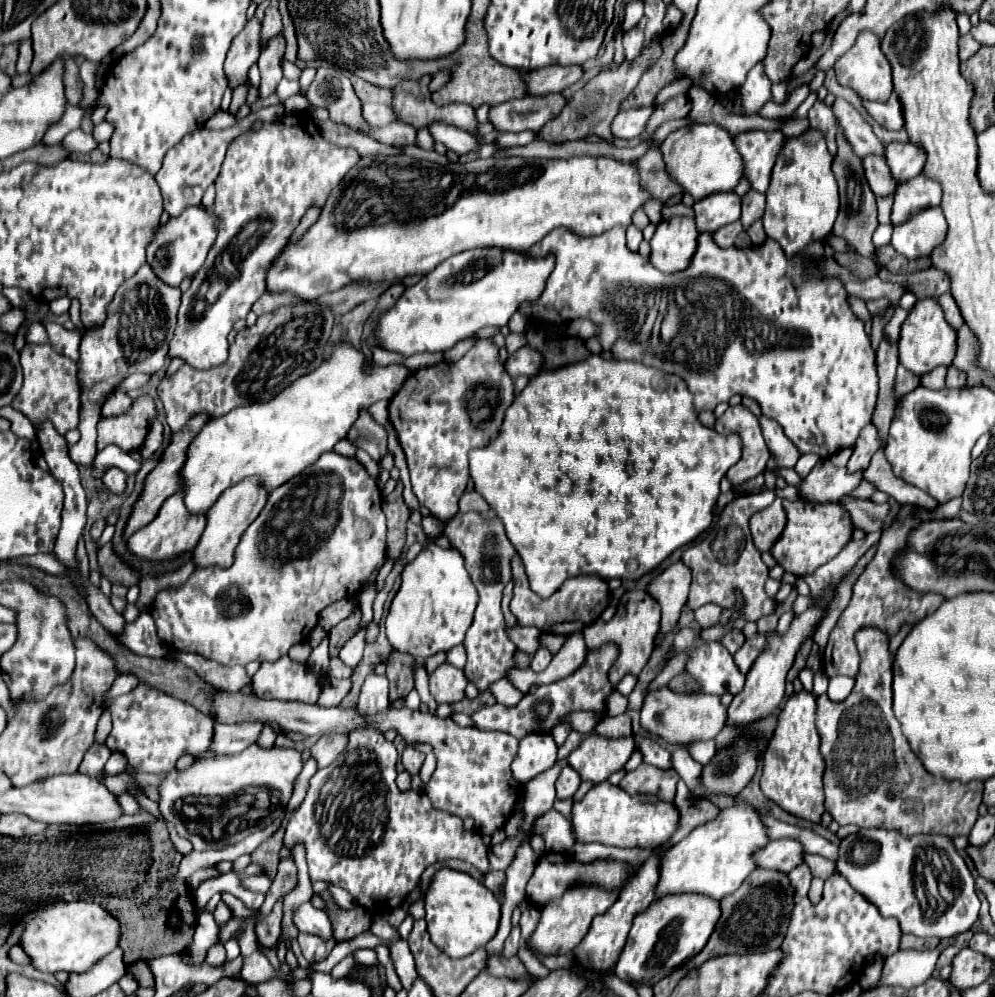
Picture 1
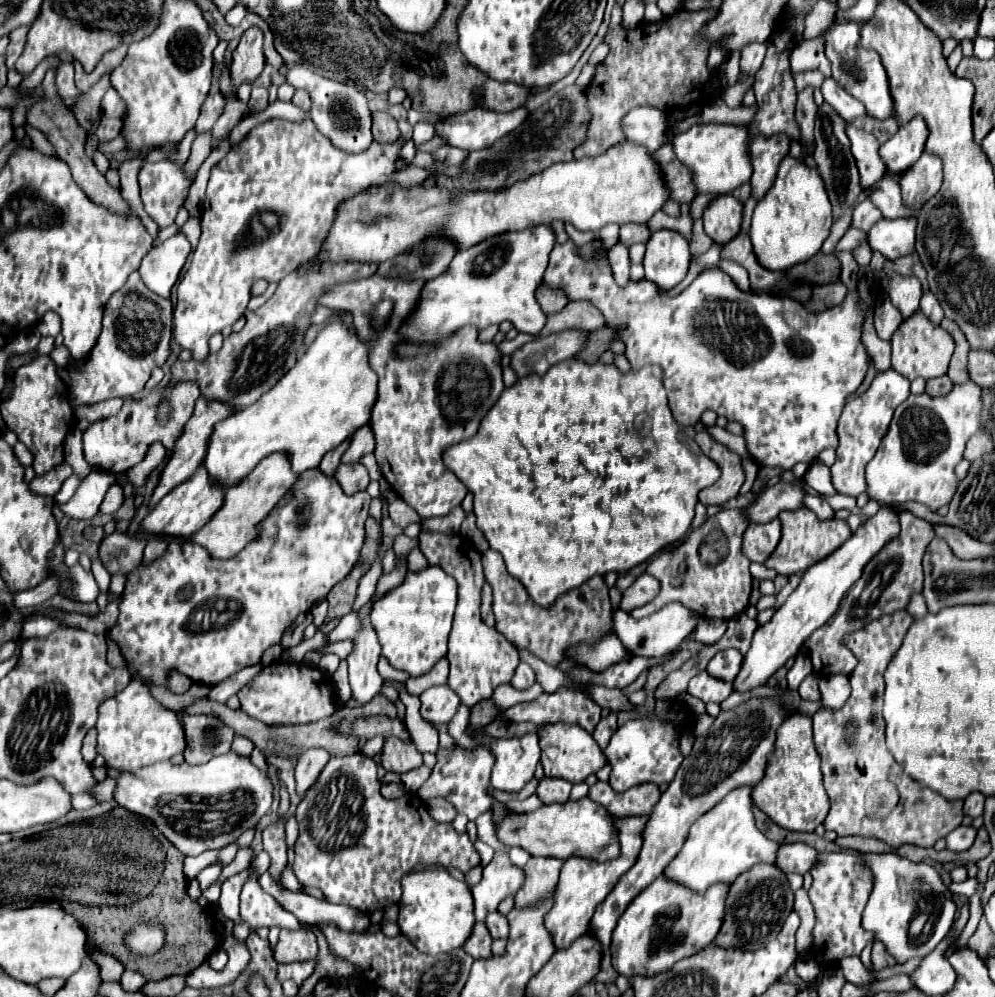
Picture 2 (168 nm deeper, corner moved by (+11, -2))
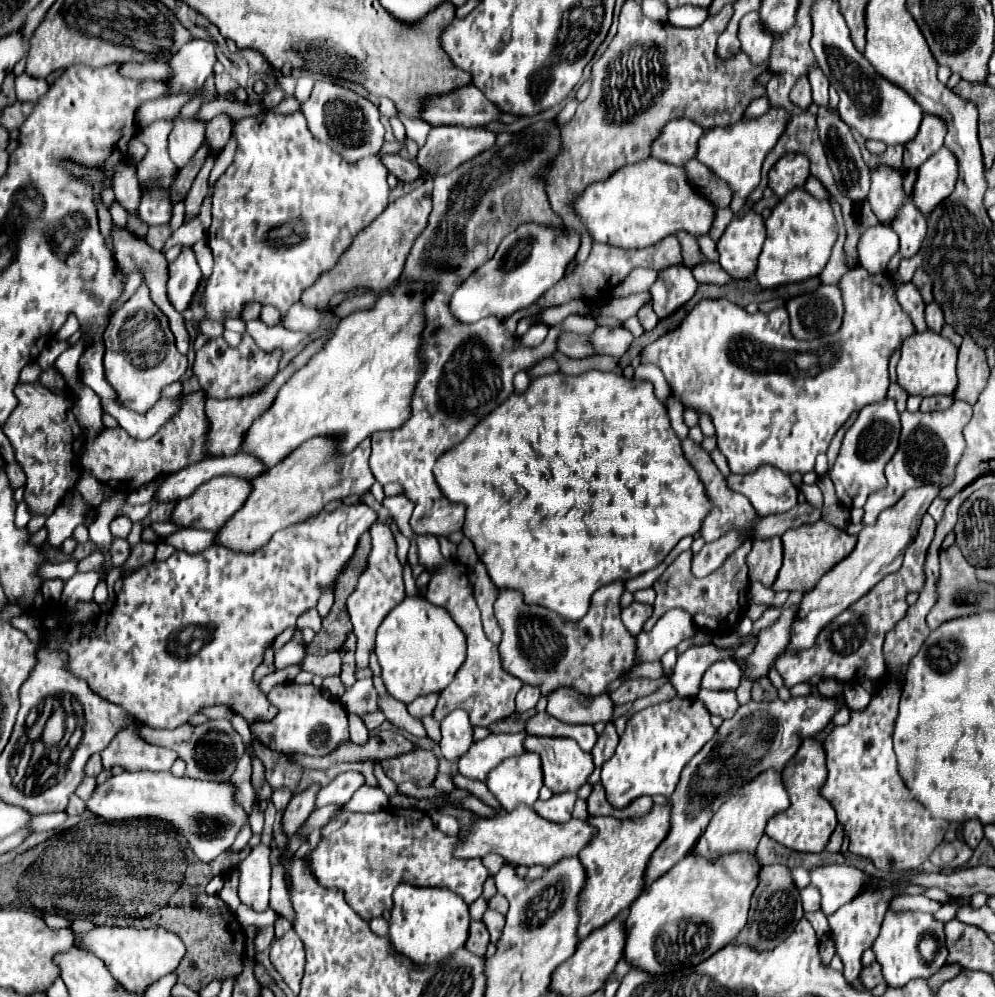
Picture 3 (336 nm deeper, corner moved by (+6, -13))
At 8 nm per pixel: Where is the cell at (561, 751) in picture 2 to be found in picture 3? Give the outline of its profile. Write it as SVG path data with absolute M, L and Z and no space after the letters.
M526 735L524 749L528 753L538 753L542 759L542 773L544 773L544 785L552 793L564 793L564 791L576 791L580 785L586 783L590 773L594 771L592 755L584 753L578 745L572 743L572 739L550 739L550 737L534 737Z

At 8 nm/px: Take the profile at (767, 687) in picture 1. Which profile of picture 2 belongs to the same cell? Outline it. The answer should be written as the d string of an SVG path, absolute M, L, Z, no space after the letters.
M883 508L865 526L859 526L859 530L841 548L837 548L829 558L823 558L817 564L813 564L803 574L799 586L785 600L785 604L781 608L777 608L775 616L767 624L759 626L755 630L753 642L751 642L749 652L745 654L741 672L737 674L737 678L733 682L733 690L735 692L749 692L753 688L765 686L767 680L791 656L795 656L799 652L799 648L813 634L813 630L821 628L837 612L839 602L841 602L843 594L847 592L847 588L851 588L859 580L863 564L869 562L871 556L877 550L881 550L881 546L885 542L889 542L891 538L895 538L897 532L899 532L899 524L897 524L895 510Z

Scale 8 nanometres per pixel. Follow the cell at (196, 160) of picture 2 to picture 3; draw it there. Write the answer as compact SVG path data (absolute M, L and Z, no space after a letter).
M168 225L152 226L146 233L146 243L154 249L154 251L160 251L166 243L166 239L170 237L170 227Z

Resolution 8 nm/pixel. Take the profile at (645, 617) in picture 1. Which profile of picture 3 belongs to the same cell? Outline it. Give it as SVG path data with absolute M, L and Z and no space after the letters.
M744 541L714 573L710 573L704 579L696 579L690 575L690 559L692 551L684 551L676 557L676 561L664 571L664 575L654 583L656 591L656 603L652 617L644 623L644 631L650 631L654 623L670 609L684 609L692 615L696 627L708 629L708 631L726 631L726 627L736 625L736 621L744 615L748 607L748 567L746 567L746 555L752 549L752 541Z

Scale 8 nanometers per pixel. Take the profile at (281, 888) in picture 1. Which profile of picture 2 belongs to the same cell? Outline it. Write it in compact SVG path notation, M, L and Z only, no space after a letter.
M277 822L263 830L263 848L271 858L269 874L281 886L281 872L287 866L287 846L285 846L285 824Z

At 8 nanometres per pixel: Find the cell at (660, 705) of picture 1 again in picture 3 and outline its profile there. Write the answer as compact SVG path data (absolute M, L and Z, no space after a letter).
M558 689L554 693L548 695L548 713L556 719L560 719L562 723L570 723L570 725L596 725L596 723L608 723L612 717L612 701L608 695L602 697L582 697L578 691L574 689Z

